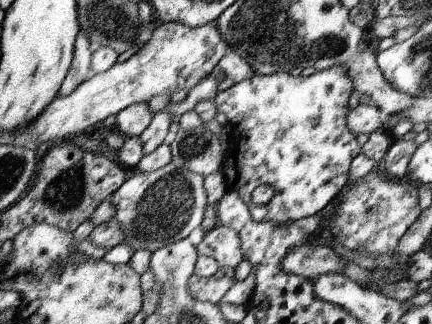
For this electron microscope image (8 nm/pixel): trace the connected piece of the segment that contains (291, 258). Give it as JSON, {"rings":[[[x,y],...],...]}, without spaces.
{"rings":[[[299,245],[281,259],[279,267],[283,273],[291,273],[303,279],[315,279],[325,273],[343,273],[345,259],[341,259],[329,247]]]}

